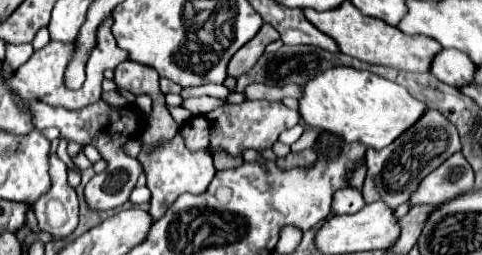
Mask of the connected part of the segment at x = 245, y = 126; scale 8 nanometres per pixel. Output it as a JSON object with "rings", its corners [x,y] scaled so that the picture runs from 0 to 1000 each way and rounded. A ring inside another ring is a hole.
{"rings":[[[506,396],[506,404],[465,404],[448,420],[444,435],[427,451],[407,451],[398,475],[382,482],[373,498],[373,529],[382,545],[382,569],[394,576],[394,592],[461,592],[481,616],[502,616],[510,584],[564,584],[564,569],[577,553],[577,529],[593,506],[606,506],[622,475],[622,443],[610,427],[598,427],[581,396]]]}

